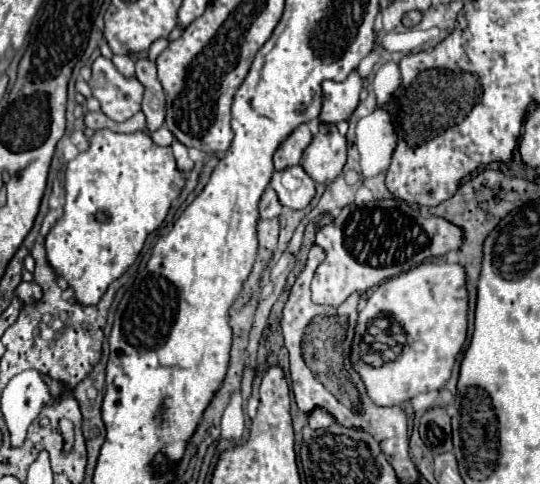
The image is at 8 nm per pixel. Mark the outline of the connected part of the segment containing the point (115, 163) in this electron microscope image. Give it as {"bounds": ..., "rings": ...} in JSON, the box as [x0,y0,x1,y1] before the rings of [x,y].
{"bounds":[47,130,185,306],"rings":[[[97,130],[89,140],[89,148],[67,164],[65,170],[65,206],[63,216],[47,234],[47,260],[75,290],[75,300],[89,306],[97,304],[109,284],[119,278],[139,256],[145,238],[161,226],[173,200],[185,186],[183,172],[177,170],[171,146],[157,146],[143,132],[117,134]]]}

